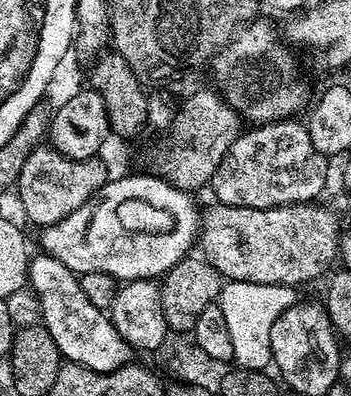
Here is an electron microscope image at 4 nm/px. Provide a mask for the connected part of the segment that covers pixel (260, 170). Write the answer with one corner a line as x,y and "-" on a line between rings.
298,119
277,120
274,124
251,126
240,131
239,137
227,151
227,156
213,174
209,192
220,204
238,208
276,208
282,204
305,204
323,196
327,157
322,156
309,138
306,123

